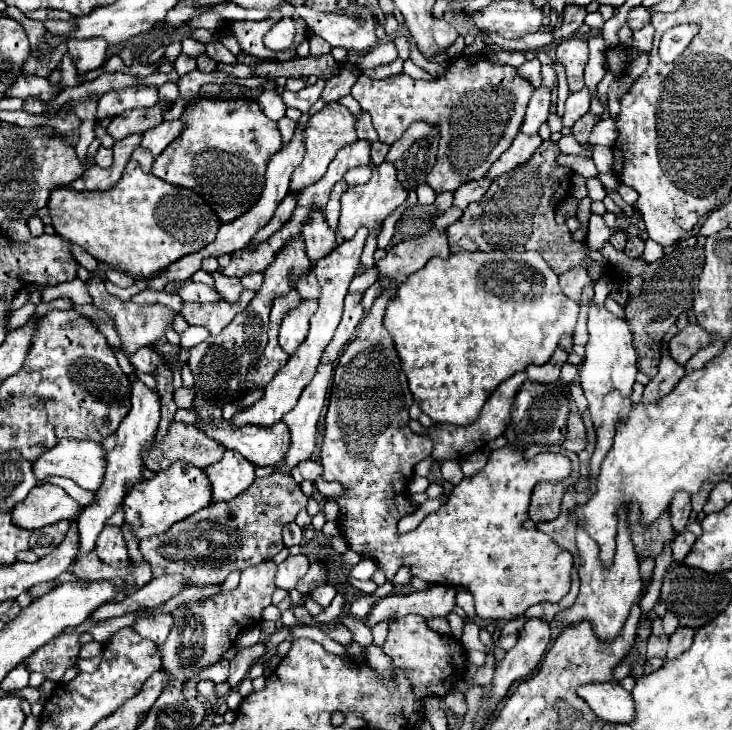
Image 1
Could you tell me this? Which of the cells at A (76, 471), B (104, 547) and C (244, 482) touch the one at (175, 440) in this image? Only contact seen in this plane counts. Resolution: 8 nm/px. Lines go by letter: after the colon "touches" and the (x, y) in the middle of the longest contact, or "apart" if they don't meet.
A: apart
B: apart
C: touches (217, 461)

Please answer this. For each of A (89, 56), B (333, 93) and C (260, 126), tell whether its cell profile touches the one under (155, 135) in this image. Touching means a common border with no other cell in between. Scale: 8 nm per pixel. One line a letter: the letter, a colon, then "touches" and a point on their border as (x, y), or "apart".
A: apart
B: apart
C: touches (174, 140)

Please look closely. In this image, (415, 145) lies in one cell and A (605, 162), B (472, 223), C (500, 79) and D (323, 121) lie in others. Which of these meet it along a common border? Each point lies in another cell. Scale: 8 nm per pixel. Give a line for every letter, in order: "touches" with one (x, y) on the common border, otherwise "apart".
A: apart
B: apart
C: touches (438, 142)
D: apart

